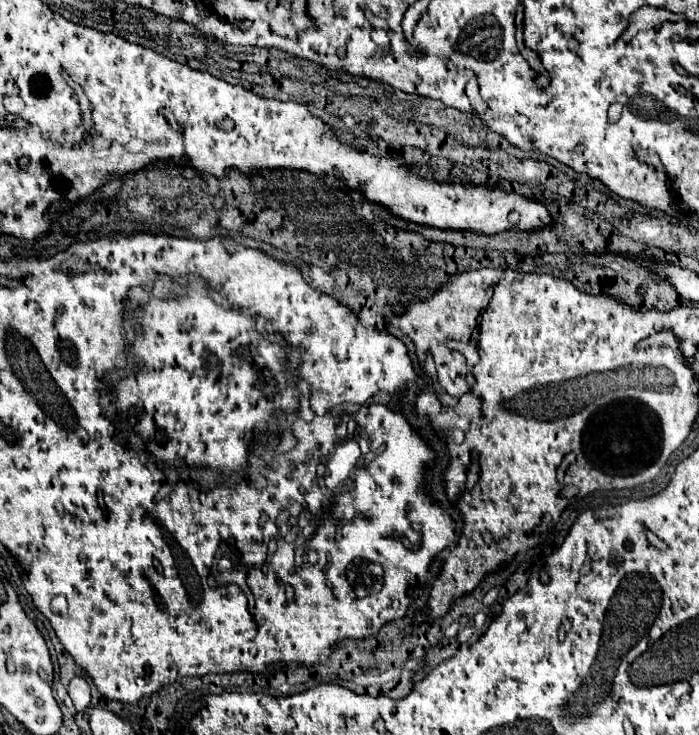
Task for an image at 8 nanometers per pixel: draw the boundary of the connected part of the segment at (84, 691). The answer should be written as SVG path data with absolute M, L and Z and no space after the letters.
M73 678L69 684L69 696L77 708L79 714L85 714L91 706L91 694L89 694L89 684L83 678Z

